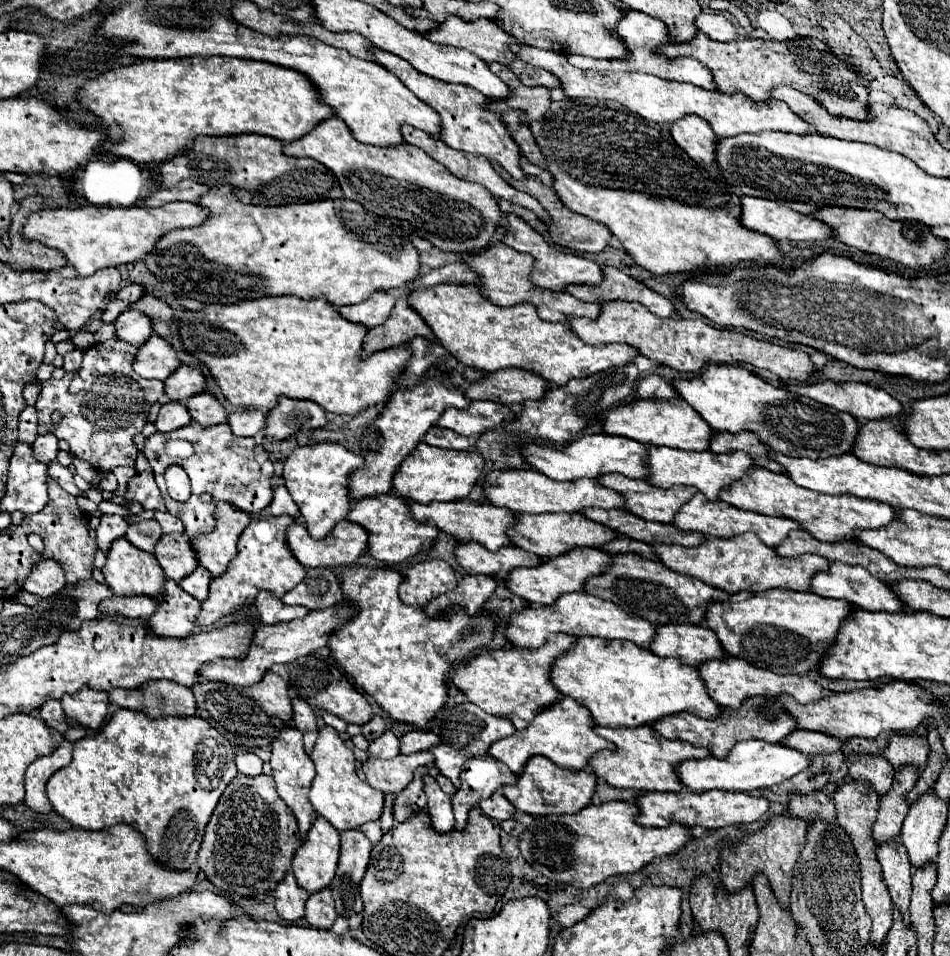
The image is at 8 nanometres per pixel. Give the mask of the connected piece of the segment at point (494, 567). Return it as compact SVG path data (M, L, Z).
M459 543L455 549L457 563L467 571L467 573L483 573L491 577L507 577L511 569L515 567L535 567L541 563L541 557L531 555L519 547L507 545L501 547L499 551L487 551L479 543Z

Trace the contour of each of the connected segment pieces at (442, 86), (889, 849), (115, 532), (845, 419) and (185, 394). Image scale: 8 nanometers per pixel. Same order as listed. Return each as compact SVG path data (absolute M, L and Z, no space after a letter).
M371 47L371 55L373 55L375 63L379 63L387 71L391 71L397 79L401 79L405 83L405 87L409 87L419 99L423 99L423 103L431 105L433 111L439 113L441 131L439 131L437 139L441 139L443 143L447 143L449 147L453 147L457 151L471 153L471 155L485 155L487 159L495 159L515 179L523 179L525 177L525 173L519 167L519 159L521 159L519 149L517 149L515 141L511 139L507 127L501 123L499 113L483 109L483 103L487 103L485 95L481 95L479 91L475 91L473 87L467 87L467 85L445 83L445 81L433 79L429 75L421 75L407 61L403 61L401 57L391 55L387 51Z
M899 841L877 843L877 859L883 867L883 879L893 899L893 905L901 911L903 923L911 925L911 919L909 919L911 863L907 863L907 849Z
M101 515L101 523L97 527L97 545L103 553L109 551L111 543L119 537L125 535L127 531L127 523L121 515Z
M709 365L695 379L673 379L671 387L679 391L681 399L687 401L711 429L731 433L751 431L763 445L789 457L825 459L829 455L849 453L859 431L855 417L773 387L741 365Z
M181 365L173 375L165 379L165 393L171 401L185 403L189 397L203 393L205 389L205 375L197 367Z

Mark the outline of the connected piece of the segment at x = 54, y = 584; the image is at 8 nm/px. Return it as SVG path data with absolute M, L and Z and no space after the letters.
M47 559L43 563L39 563L27 577L27 581L23 583L23 591L37 595L37 597L47 597L47 595L55 595L57 591L61 591L65 587L65 575L59 563Z

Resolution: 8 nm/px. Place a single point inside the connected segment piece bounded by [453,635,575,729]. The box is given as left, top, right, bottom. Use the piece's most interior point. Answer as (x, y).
(514, 683)

